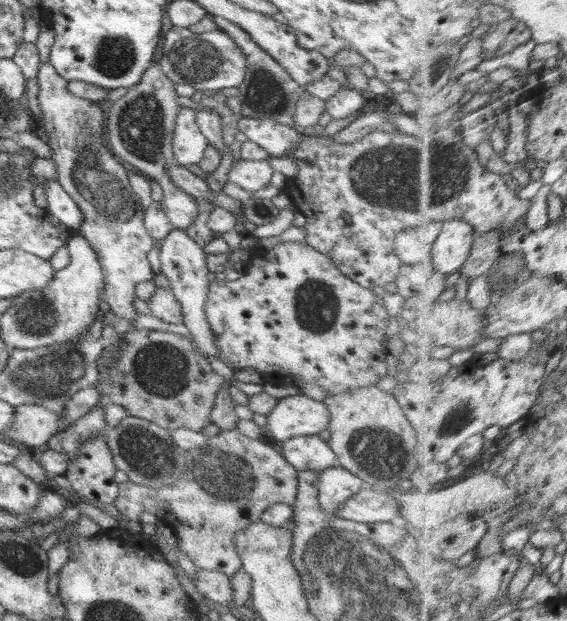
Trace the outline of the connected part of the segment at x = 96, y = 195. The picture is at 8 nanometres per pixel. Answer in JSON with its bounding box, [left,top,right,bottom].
[36,61,157,339]

